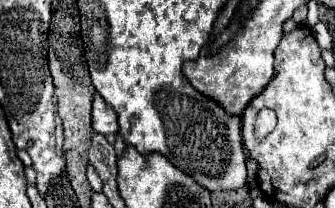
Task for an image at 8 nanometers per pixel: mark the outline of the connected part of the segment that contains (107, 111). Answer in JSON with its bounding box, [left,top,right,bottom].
[93,93,119,135]

